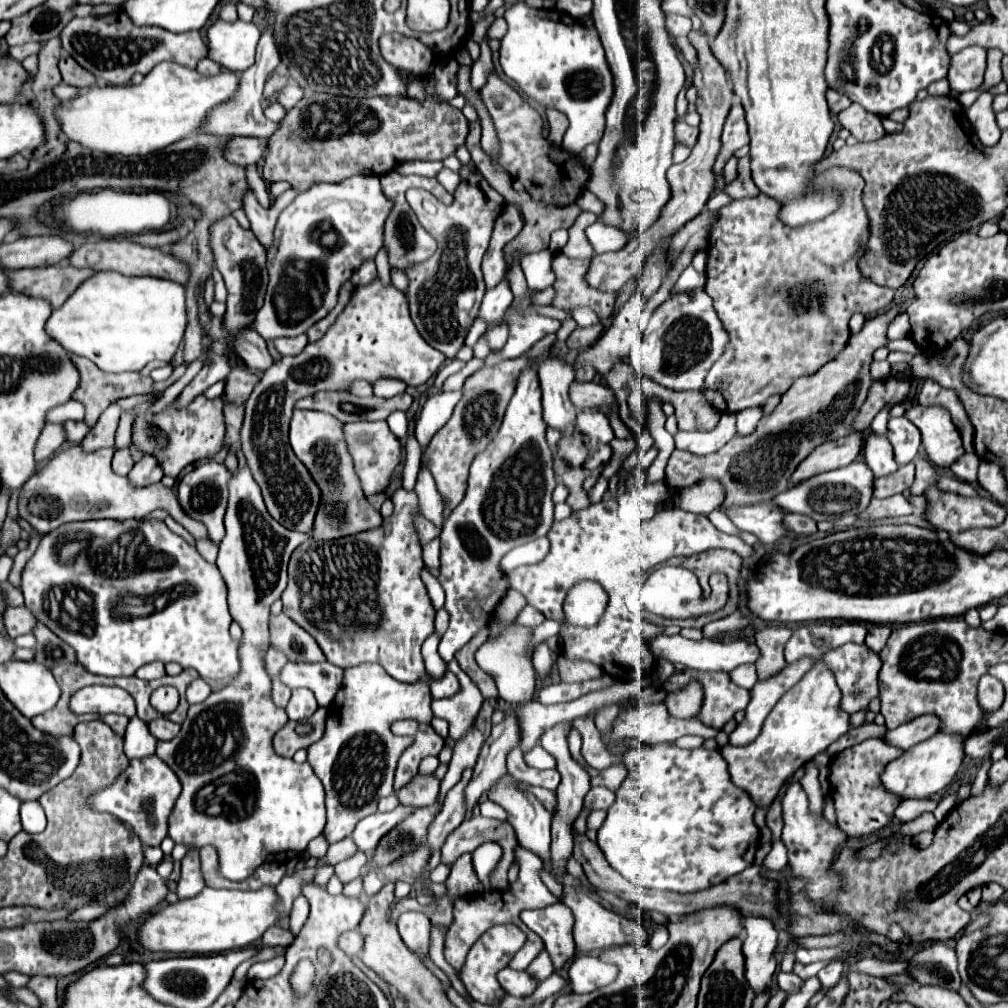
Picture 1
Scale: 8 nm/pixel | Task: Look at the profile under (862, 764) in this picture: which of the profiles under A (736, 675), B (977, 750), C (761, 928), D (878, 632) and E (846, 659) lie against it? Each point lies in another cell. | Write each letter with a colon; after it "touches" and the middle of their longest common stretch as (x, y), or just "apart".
A: apart
B: apart
C: apart
D: apart
E: apart

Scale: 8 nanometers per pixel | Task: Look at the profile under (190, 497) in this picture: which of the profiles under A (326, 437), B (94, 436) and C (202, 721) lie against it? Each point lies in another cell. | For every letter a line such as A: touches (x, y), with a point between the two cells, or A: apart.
A: apart
B: apart
C: touches (223, 520)

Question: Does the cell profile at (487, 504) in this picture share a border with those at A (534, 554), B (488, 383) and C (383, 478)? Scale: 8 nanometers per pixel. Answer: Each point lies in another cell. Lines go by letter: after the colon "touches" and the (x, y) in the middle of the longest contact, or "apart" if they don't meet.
A: touches (513, 548)
B: touches (491, 440)
C: apart

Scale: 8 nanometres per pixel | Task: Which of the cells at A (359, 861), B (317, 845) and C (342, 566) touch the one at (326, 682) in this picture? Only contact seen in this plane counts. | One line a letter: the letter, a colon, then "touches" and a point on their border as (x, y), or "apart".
A: apart
B: apart
C: touches (333, 664)

